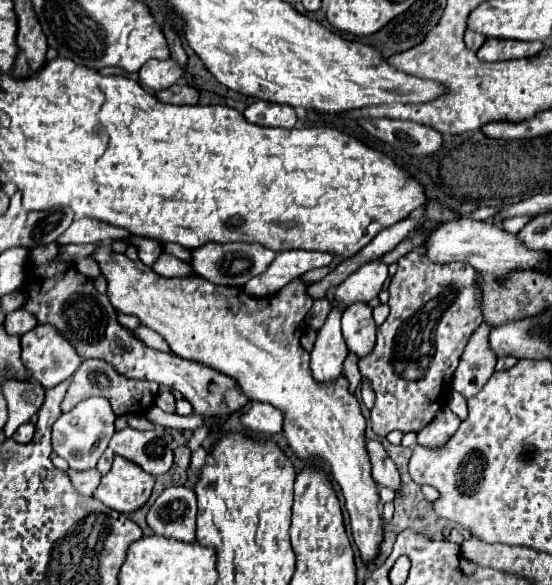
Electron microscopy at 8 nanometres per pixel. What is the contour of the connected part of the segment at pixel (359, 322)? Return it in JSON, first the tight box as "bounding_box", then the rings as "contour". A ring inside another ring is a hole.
{"bounding_box":[342,303,376,357],"contour":[[[354,303],[342,313],[342,337],[358,357],[370,353],[376,341],[376,323],[366,303]]]}

